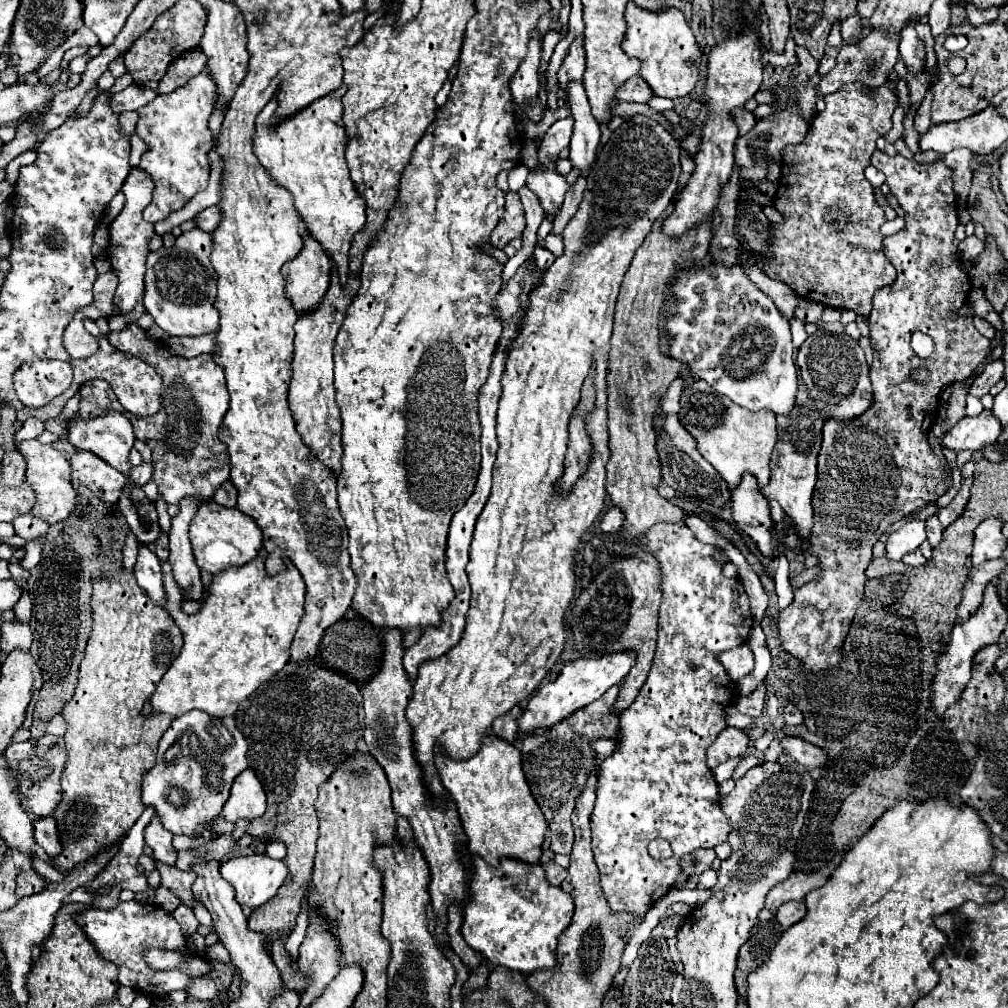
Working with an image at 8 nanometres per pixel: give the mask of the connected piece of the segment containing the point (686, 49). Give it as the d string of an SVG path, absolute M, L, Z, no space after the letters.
M628 3L626 21L628 21L628 31L622 49L630 57L638 57L642 61L640 75L644 77L644 81L648 81L654 95L670 99L688 95L698 81L698 63L702 61L700 59L702 53L684 13L676 7L668 7L662 11L648 11L636 3Z

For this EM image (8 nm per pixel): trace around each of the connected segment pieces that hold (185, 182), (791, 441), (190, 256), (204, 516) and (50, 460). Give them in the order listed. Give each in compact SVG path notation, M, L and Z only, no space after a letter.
M202 71L192 77L184 87L168 95L158 95L154 101L138 109L140 119L136 125L138 135L146 143L146 153L142 155L140 169L146 169L154 181L152 203L144 209L144 219L150 223L166 219L170 213L182 209L196 193L208 187L210 163L208 151L212 149L212 133L208 129L208 119L214 111L216 85Z
M812 403L796 405L792 413L778 415L778 443L774 447L770 459L770 483L760 489L766 499L774 499L786 511L786 515L794 521L796 533L802 541L808 541L814 527L814 509L812 509L812 493L816 485L816 469L818 469L818 453L822 445L822 425L824 419L814 409Z
M196 227L182 233L182 253L162 247L148 255L144 307L168 335L204 335L218 331L220 313L214 307L218 275L214 273L210 253L212 233Z
M204 501L198 507L198 513L190 523L190 541L196 563L200 563L202 571L210 571L212 575L234 565L244 565L264 549L262 529L254 525L254 519L244 515L236 507L224 507L216 501Z
M36 439L22 441L18 445L18 449L22 451L22 455L26 455L26 461L28 461L26 479L32 483L32 487L36 491L36 505L32 507L32 513L42 517L48 523L58 523L58 521L64 521L66 517L70 517L70 513L74 511L78 493L72 487L72 479L70 479L72 469L70 469L70 463L66 461L66 457L60 451L56 451L52 445L42 445Z

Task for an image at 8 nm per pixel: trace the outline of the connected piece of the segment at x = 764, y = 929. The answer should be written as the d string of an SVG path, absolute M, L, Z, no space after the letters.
M774 919L756 923L750 939L742 945L742 951L738 957L738 969L736 969L736 989L744 1001L748 1001L748 997L746 997L748 979L746 977L766 961L768 953L772 953L778 939L782 937L782 931L784 929Z

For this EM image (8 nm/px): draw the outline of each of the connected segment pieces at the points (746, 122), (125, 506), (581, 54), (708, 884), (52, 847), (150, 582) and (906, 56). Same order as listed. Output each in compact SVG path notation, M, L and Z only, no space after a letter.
M734 109L732 113L734 113L734 121L740 129L740 135L746 135L746 133L750 133L750 129L754 129L754 125L756 125L754 113L750 113L746 109Z
M126 485L122 489L122 495L118 499L118 507L124 513L132 533L140 543L154 543L160 535L158 515L154 509L154 503L144 495L140 487Z
M578 37L572 45L570 51L558 71L558 79L560 79L560 87L566 93L566 103L568 103L568 85L570 81L582 81L582 73L586 69L586 51L584 51L584 43L582 37Z
M706 869L702 875L700 875L700 883L698 883L698 889L712 889L718 881L718 873L714 869Z
M38 817L34 821L34 841L48 853L48 857L56 857L62 851L62 845L58 843L58 831L54 817Z
M142 545L138 551L134 577L138 581L138 587L142 587L142 591L154 601L154 605L166 609L166 591L162 583L160 561L152 551L148 551L146 545Z
M908 21L900 33L900 57L908 65L910 73L924 71L924 61L926 61L924 43L916 33L916 23L918 21Z

